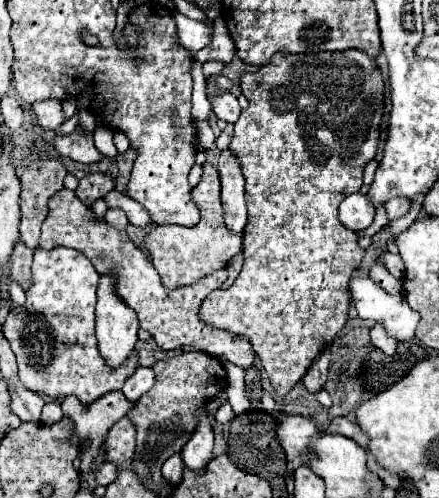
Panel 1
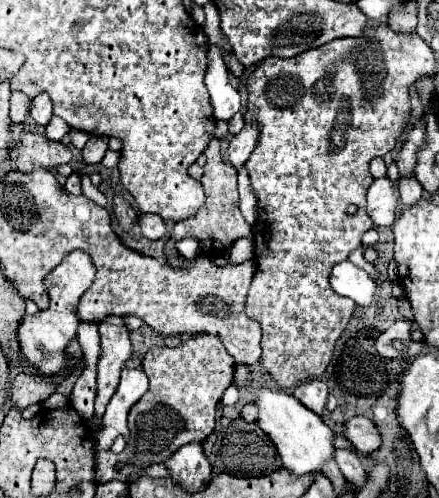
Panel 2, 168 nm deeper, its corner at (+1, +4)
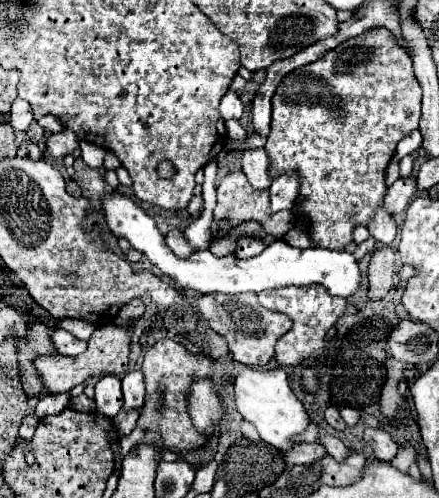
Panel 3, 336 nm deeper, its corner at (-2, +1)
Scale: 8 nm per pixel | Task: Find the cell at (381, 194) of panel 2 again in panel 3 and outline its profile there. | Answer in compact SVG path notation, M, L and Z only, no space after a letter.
M406 177L406 179L398 179L394 181L386 195L384 195L384 211L388 215L398 215L406 209L406 205L412 201L412 195L416 193L416 181Z

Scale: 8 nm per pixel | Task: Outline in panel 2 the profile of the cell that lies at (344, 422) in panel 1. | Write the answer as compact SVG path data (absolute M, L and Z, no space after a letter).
M355 416L345 424L345 436L351 440L357 452L361 454L371 454L379 450L381 446L381 434L375 426L373 420L365 416Z

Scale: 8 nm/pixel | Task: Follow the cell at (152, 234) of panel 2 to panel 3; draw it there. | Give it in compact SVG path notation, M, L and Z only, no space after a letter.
M174 229L174 231L170 231L164 239L166 239L166 245L168 245L168 247L178 255L178 257L188 257L188 255L192 253L192 249L188 247L188 243L184 241L182 231Z

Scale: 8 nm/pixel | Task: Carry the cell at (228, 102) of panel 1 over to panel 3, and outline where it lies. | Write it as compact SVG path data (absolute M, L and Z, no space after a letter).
M230 89L222 101L220 101L220 115L224 121L228 119L240 119L242 117L242 111L244 111L244 105L240 101L240 97Z

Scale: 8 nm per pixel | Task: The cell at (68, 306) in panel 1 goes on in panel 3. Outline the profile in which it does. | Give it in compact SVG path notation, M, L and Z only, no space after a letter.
M56 329L52 333L52 343L54 343L58 353L82 353L82 351L86 351L86 341L76 339L74 335L70 335L64 329Z

